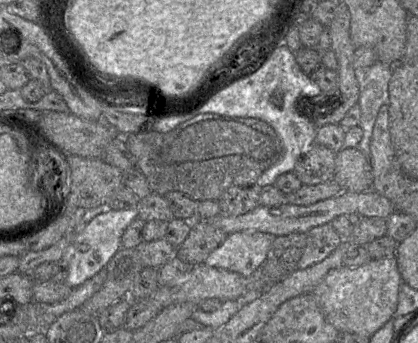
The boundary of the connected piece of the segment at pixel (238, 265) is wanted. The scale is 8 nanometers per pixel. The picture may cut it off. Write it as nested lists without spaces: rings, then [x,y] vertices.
[[[259,231],[230,233],[204,264],[249,278],[264,262],[274,237]]]

